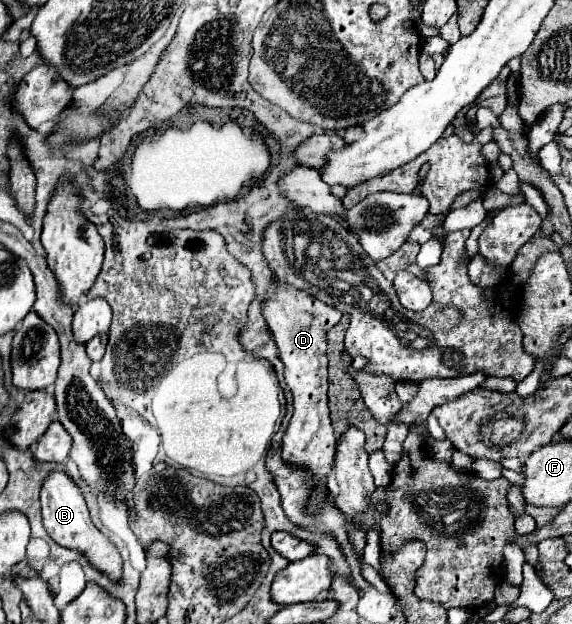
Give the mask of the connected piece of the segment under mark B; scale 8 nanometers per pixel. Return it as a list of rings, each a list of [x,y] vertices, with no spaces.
[[[53,470],[47,474],[47,478],[43,480],[43,486],[41,486],[41,508],[43,508],[43,526],[45,526],[47,534],[59,546],[81,550],[95,568],[107,572],[113,580],[119,580],[121,556],[119,556],[117,548],[91,522],[85,498],[69,474],[65,474],[61,470]]]

